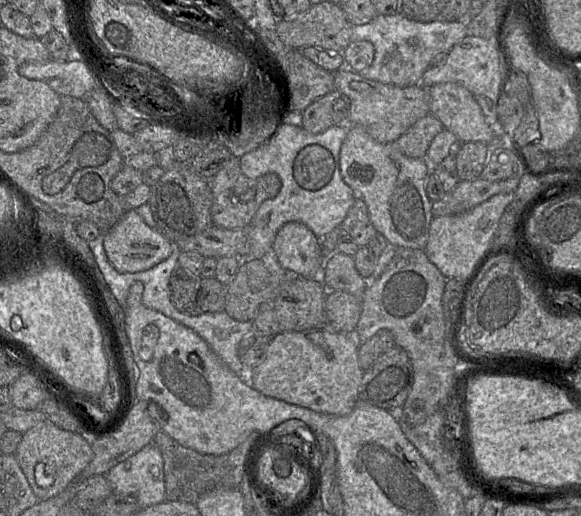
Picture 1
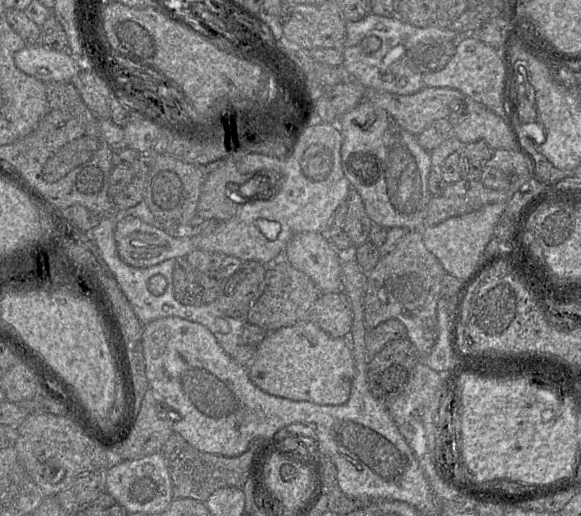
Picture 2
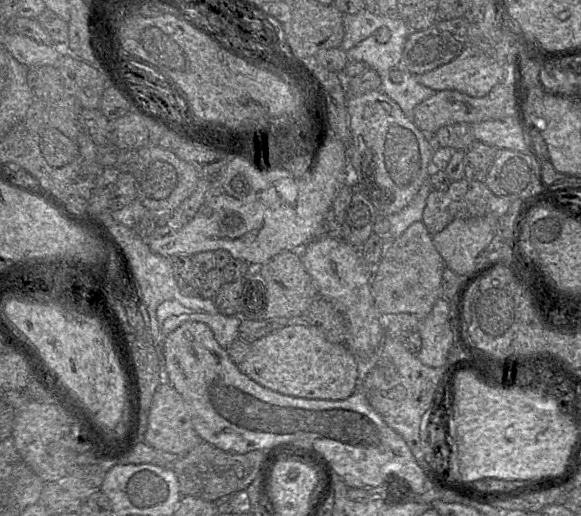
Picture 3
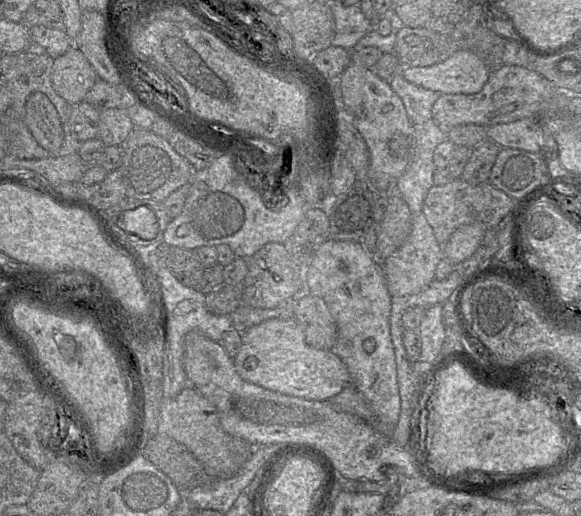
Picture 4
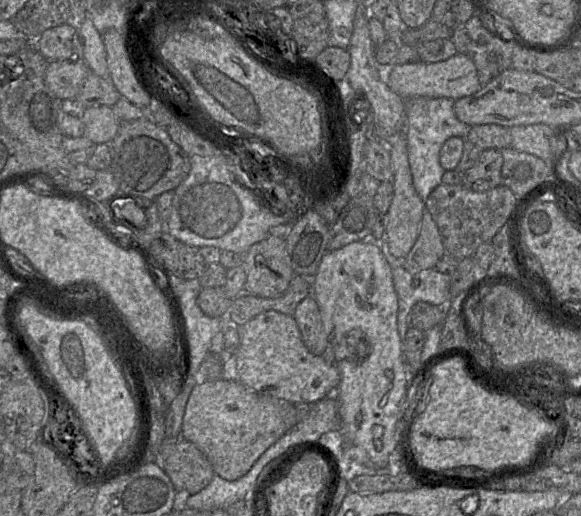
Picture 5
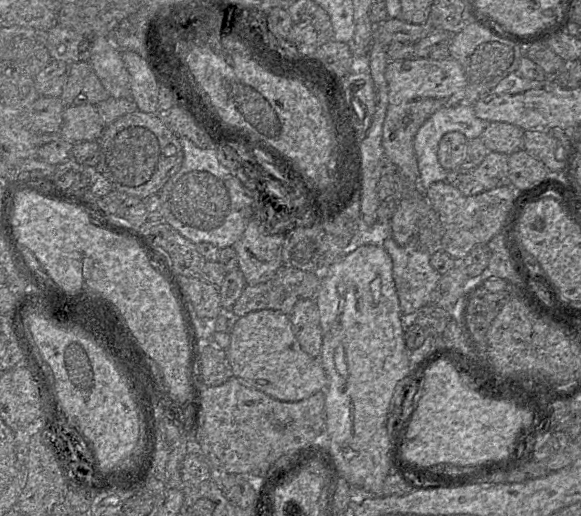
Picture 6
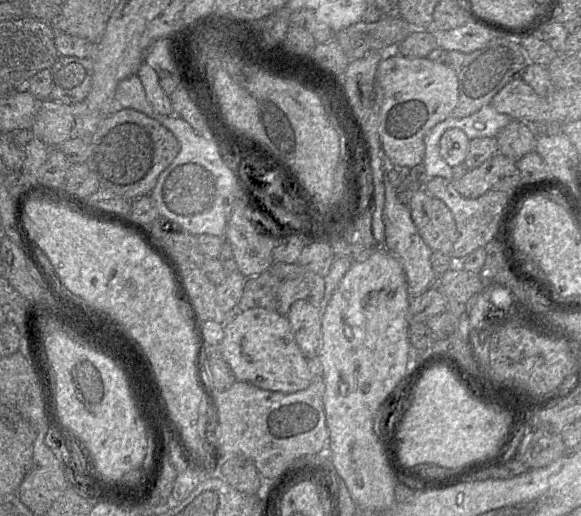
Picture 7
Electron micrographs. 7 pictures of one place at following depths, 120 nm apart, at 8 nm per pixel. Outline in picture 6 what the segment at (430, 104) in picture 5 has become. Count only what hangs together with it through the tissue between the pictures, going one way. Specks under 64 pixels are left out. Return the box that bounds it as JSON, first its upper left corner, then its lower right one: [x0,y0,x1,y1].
[413,102,491,190]

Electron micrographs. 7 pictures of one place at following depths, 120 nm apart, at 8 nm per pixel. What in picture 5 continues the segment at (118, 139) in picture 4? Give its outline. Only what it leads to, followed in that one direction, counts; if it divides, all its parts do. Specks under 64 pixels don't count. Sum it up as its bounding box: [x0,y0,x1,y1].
[83,107,120,144]

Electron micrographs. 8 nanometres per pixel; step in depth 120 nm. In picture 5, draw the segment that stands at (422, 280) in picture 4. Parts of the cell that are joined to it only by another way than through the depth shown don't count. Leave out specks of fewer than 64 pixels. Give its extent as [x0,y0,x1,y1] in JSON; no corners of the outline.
[403,210,445,273]

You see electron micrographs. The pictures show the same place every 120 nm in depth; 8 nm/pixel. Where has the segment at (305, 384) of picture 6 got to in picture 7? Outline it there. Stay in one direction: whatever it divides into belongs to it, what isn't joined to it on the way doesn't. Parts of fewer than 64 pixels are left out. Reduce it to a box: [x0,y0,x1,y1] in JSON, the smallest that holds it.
[214,308,314,394]

